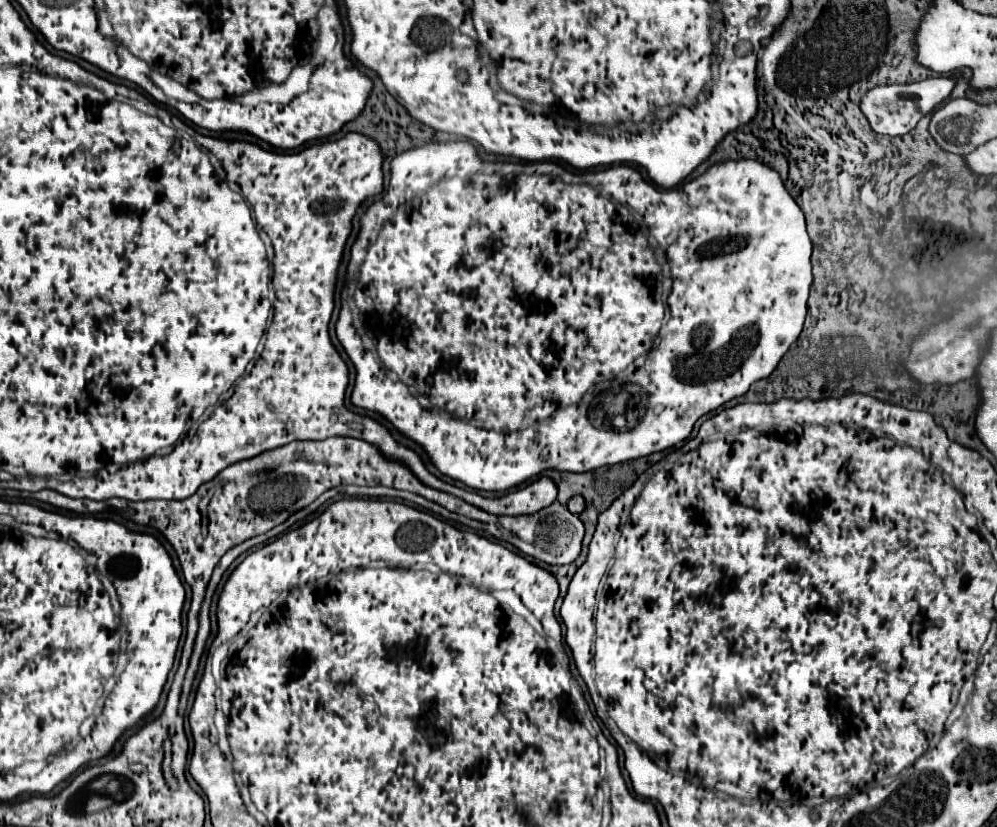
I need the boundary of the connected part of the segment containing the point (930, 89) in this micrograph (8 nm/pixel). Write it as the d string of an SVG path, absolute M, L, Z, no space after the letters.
M927 78L915 84L891 84L891 86L875 86L873 90L869 90L863 98L861 98L861 112L865 114L865 118L869 120L871 128L877 134L883 136L903 136L909 134L915 124L929 114L931 110L935 110L935 106L939 106L943 100L947 100L947 96L951 94L955 86L955 80L951 78Z

